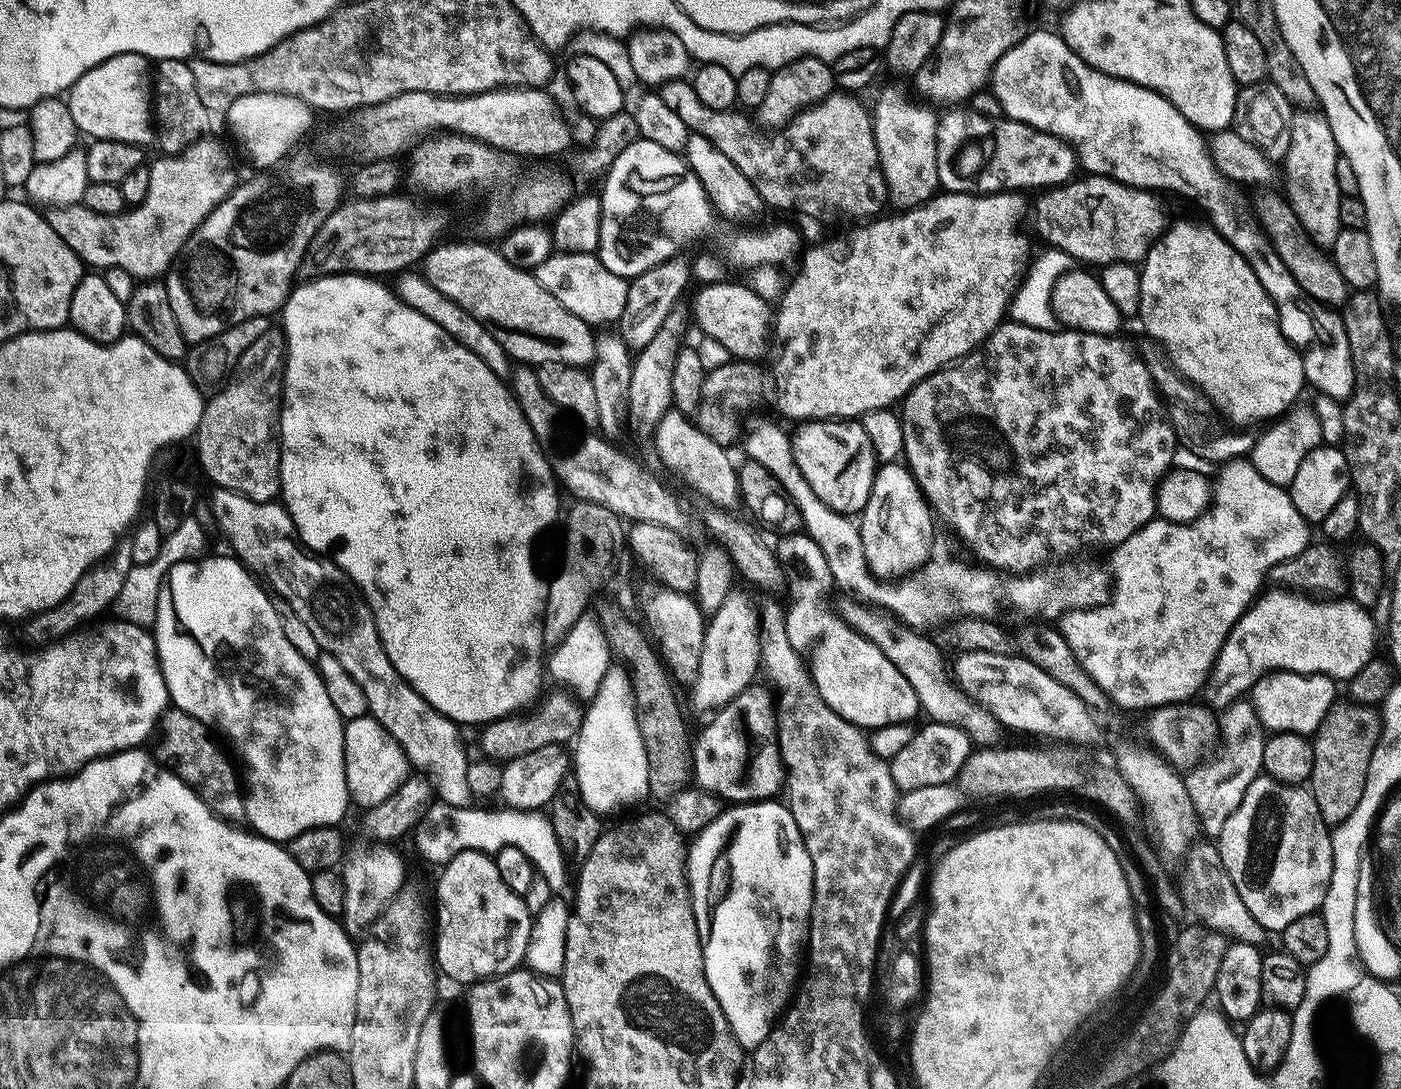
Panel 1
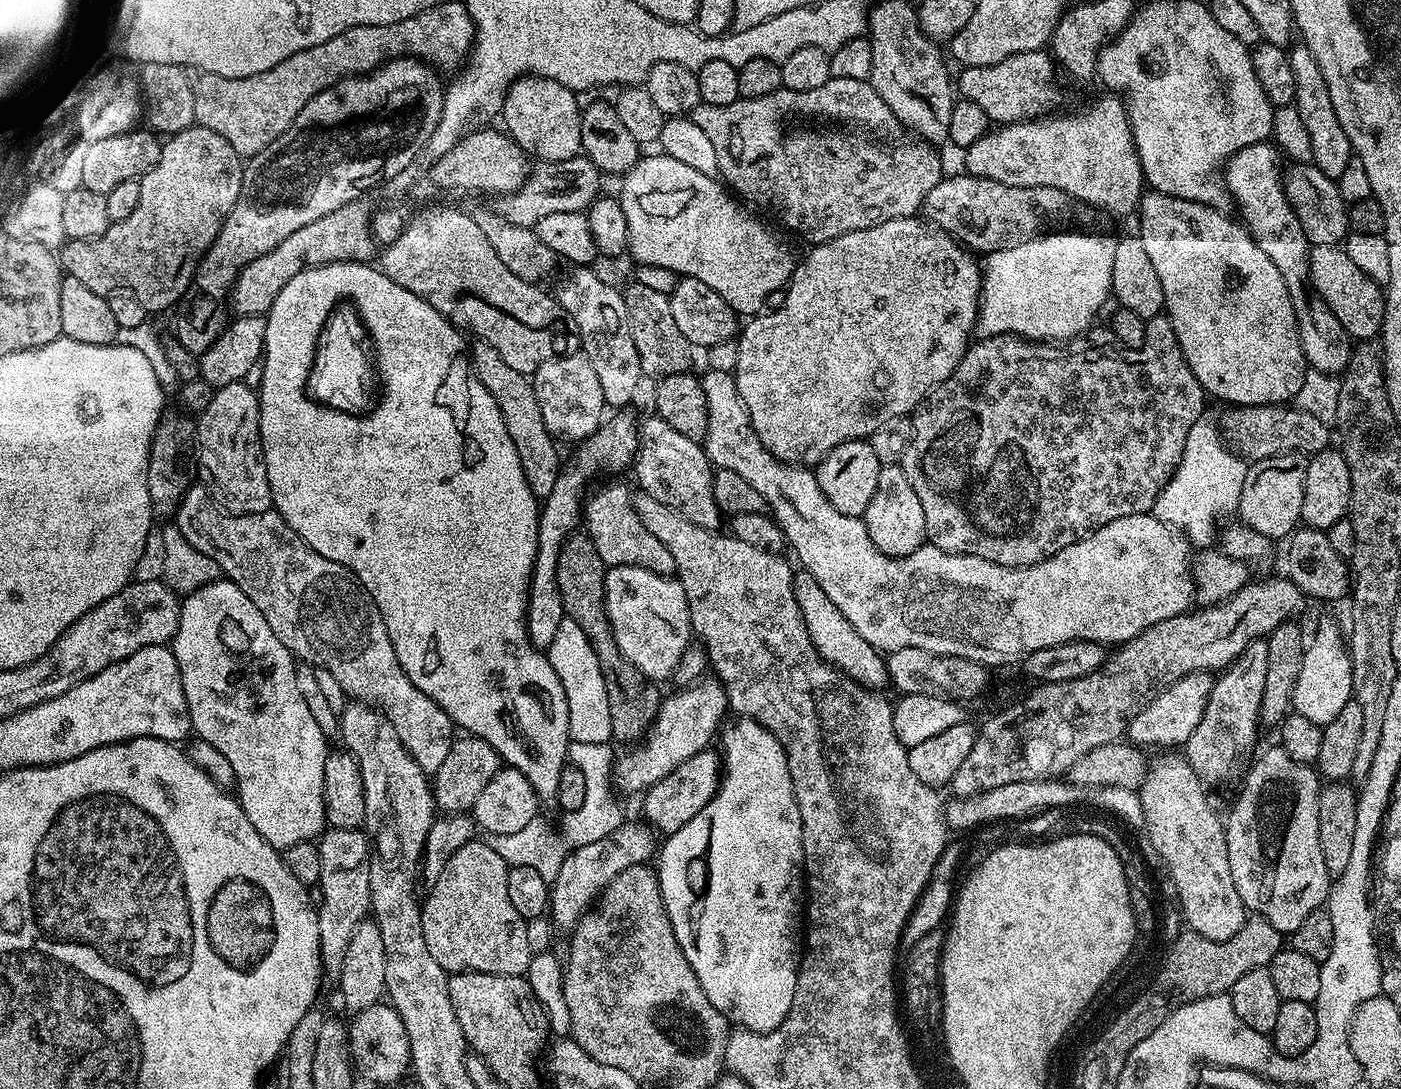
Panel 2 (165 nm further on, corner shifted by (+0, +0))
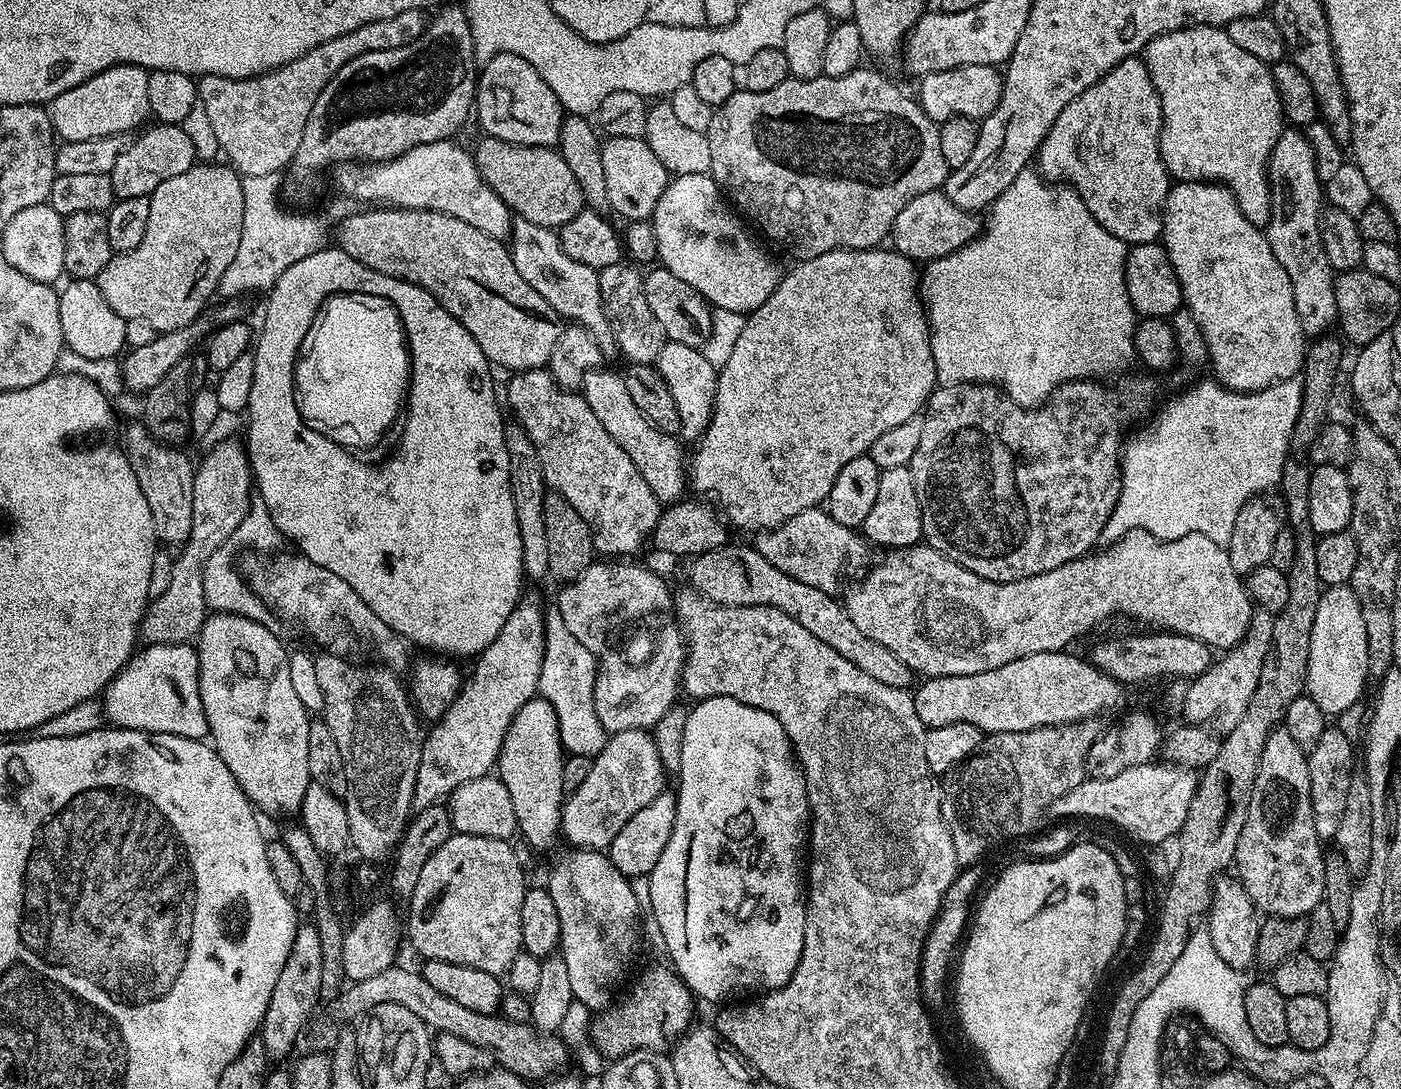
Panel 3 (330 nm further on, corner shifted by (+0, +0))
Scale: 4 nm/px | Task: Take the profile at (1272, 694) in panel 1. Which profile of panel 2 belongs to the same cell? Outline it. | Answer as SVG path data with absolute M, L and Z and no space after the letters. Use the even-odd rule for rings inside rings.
M1324 624L1316 632L1316 637L1311 637L1310 643L1304 649L1302 670L1298 670L1298 680L1294 682L1292 695L1292 708L1298 714L1310 718L1310 722L1321 726L1334 722L1346 706L1352 695L1352 660L1345 647L1346 640L1332 624Z

